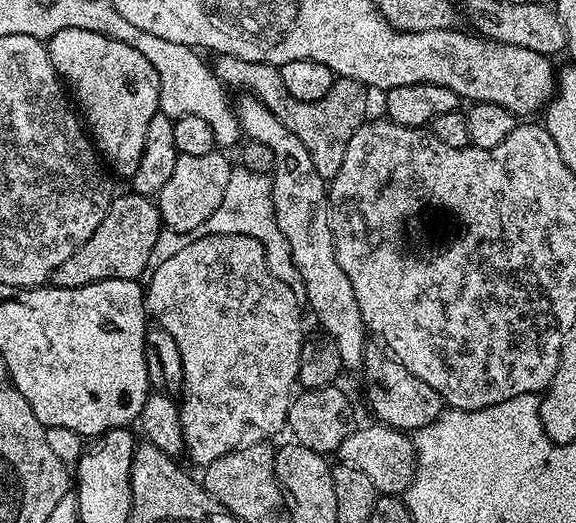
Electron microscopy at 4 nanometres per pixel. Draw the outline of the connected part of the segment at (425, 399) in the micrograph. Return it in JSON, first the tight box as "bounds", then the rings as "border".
{"bounds":[360,341,444,432],"border":[[[367,341],[360,367],[361,374],[366,380],[366,402],[370,405],[371,412],[378,417],[375,419],[383,426],[390,426],[393,430],[413,432],[432,424],[443,412],[444,403],[440,392],[436,392],[436,388],[428,388],[428,384],[424,384],[420,376],[412,376],[412,372],[408,372],[408,368],[404,368],[404,364],[400,364],[400,360],[396,360],[394,355],[377,341]]]}

